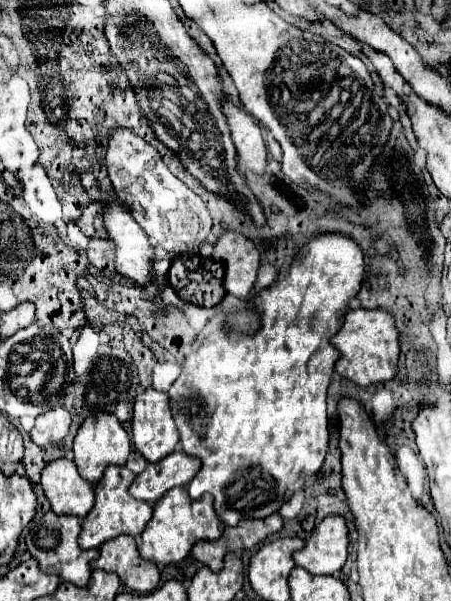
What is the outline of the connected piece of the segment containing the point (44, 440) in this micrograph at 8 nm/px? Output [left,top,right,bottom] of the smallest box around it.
[30,406,70,446]

